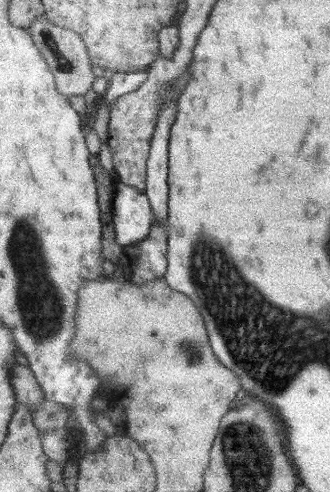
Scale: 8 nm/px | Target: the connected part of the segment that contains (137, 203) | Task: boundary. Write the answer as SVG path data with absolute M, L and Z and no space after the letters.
M121 180L118 183L118 192L114 196L114 224L117 230L117 239L123 248L140 243L150 234L155 214L146 195L134 185L124 184Z

